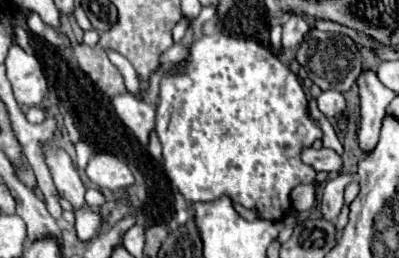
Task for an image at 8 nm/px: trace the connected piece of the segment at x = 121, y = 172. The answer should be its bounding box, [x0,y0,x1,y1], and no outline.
[86,153,134,191]

